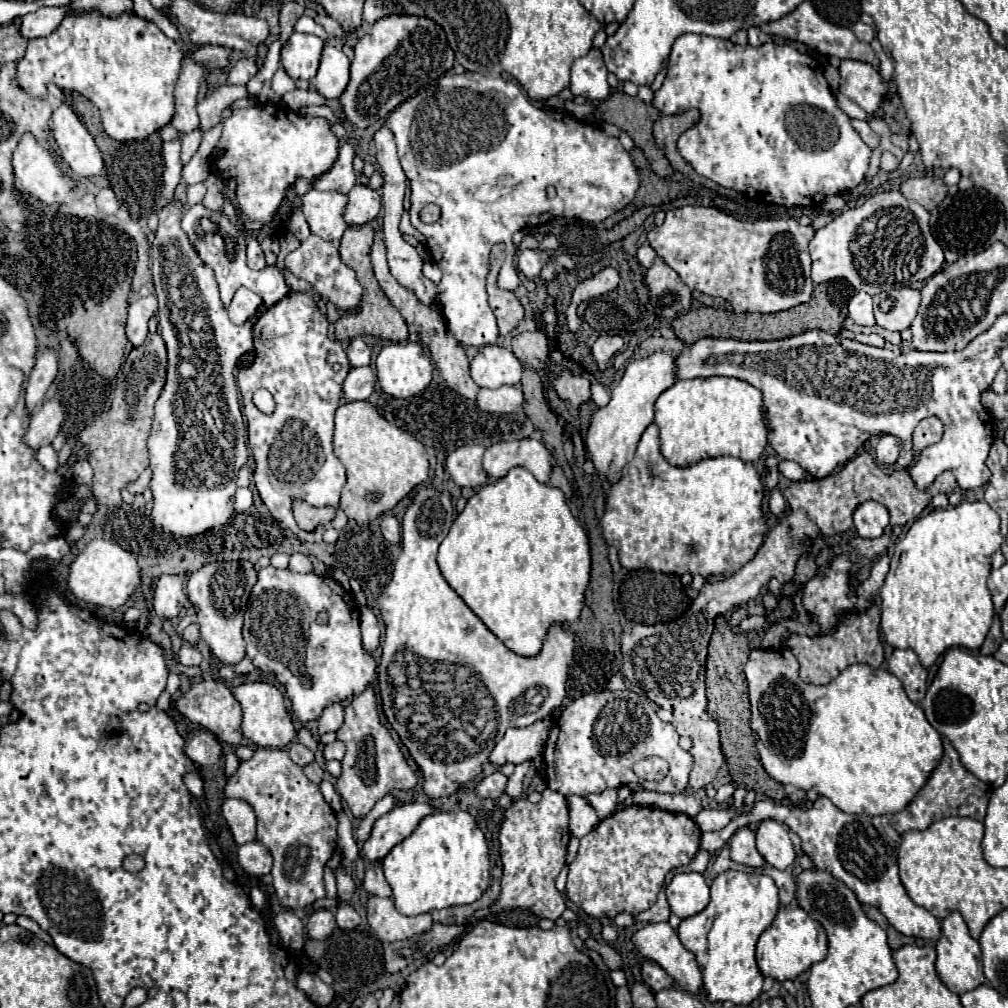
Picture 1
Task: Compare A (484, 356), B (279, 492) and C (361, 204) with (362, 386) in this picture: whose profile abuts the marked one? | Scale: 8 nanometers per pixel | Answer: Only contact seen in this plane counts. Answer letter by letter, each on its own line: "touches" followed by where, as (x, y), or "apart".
A: apart
B: touches (341, 384)
C: apart

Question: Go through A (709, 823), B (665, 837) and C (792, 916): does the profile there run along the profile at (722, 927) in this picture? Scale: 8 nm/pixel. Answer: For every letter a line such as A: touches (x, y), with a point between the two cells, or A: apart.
A: apart
B: apart
C: touches (756, 944)

